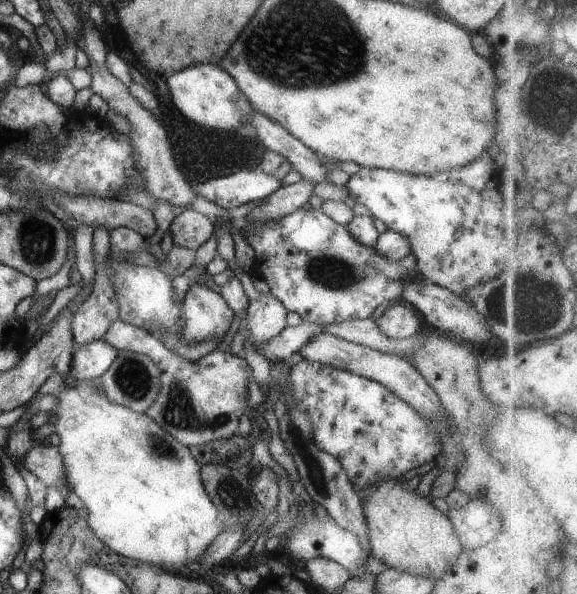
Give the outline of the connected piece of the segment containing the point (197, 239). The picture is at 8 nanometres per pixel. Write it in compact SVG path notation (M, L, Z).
M182 209L173 219L170 231L174 246L197 251L209 241L215 227L213 220L205 215L194 210Z

